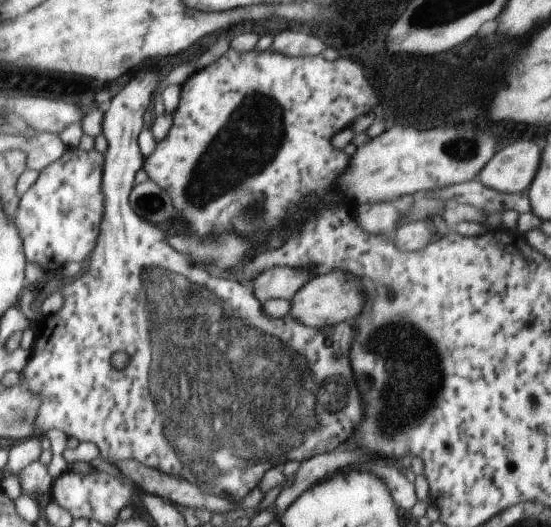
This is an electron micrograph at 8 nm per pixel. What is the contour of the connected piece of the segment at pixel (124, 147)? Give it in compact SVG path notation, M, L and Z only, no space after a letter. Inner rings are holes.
M154 65L150 69L144 68L144 71L140 71L110 99L103 121L103 135L108 141L108 148L105 153L103 181L105 211L100 237L88 261L87 273L85 272L73 283L61 289L65 295L64 307L58 313L44 315L43 319L37 323L34 351L28 353L31 360L22 374L30 389L43 397L43 404L36 420L40 433L59 429L68 437L76 438L80 443L95 443L100 448L101 458L110 464L118 463L122 459L135 459L163 474L197 484L203 492L225 497L234 504L242 504L245 497L257 485L260 485L270 468L282 466L286 461L293 459L302 464L315 455L334 451L339 445L350 441L359 431L359 427L365 420L365 401L360 395L359 383L356 381L354 366L351 364L351 349L357 336L357 329L353 321L322 329L312 328L300 323L293 313L283 318L271 318L263 310L263 303L256 297L248 283L239 282L236 277L215 275L212 271L198 265L190 265L190 257L176 251L168 243L166 233L160 227L152 225L152 222L148 223L137 213L131 204L131 193L136 185L134 177L140 169L143 169L146 158L139 146L139 135L146 125L144 123L146 109L151 108L156 89L162 83L160 73L153 67ZM116 351L124 351L129 355L128 364L120 371L114 369L110 363Z

